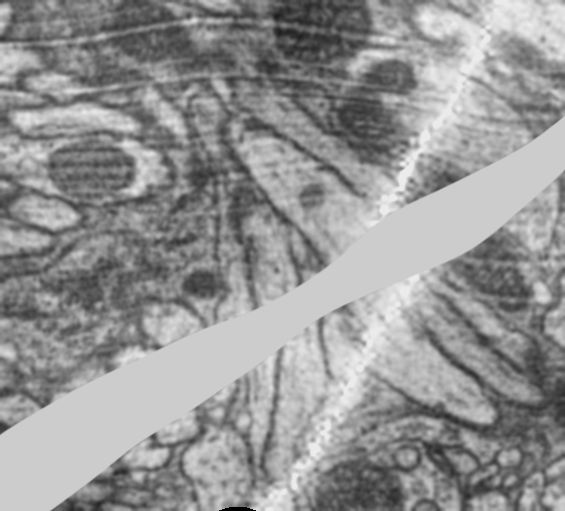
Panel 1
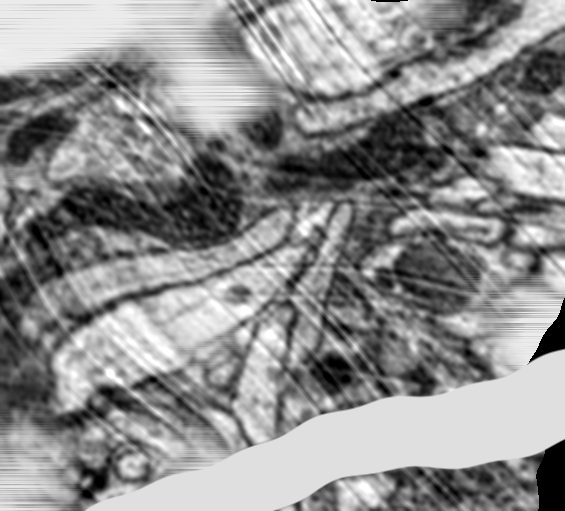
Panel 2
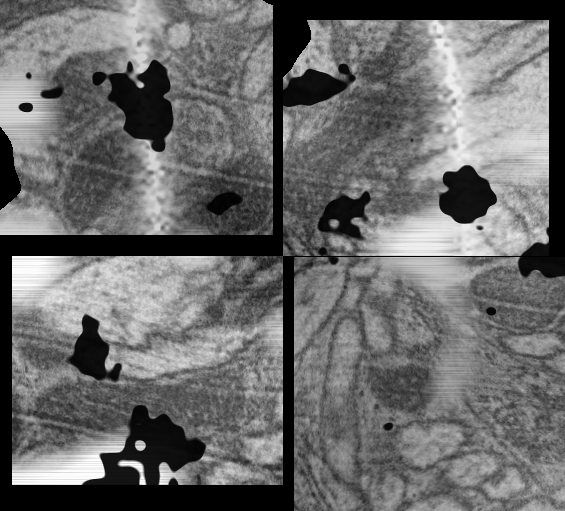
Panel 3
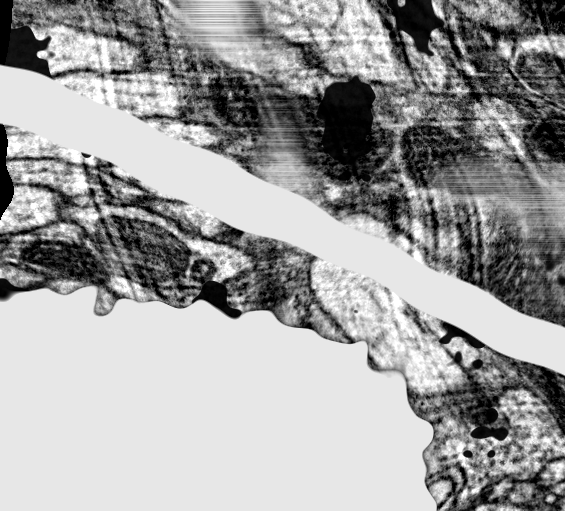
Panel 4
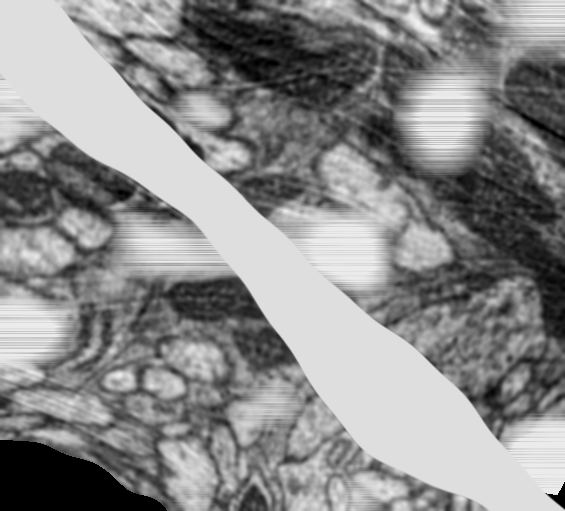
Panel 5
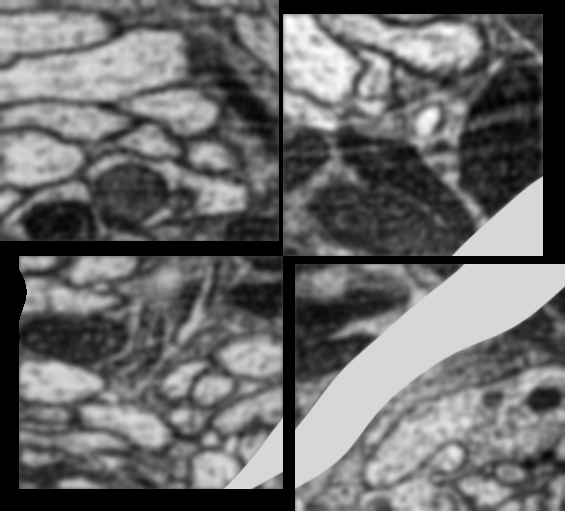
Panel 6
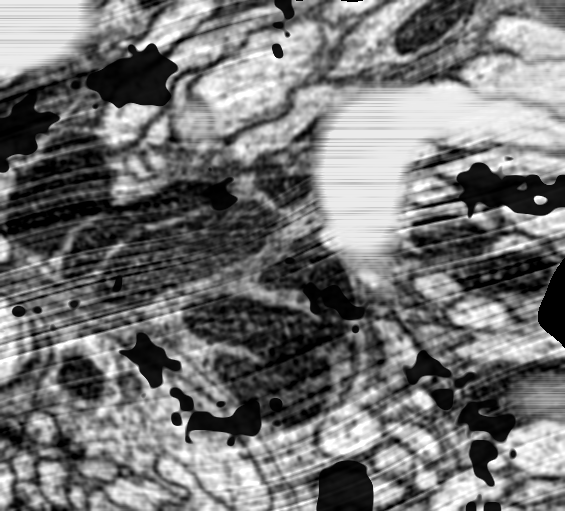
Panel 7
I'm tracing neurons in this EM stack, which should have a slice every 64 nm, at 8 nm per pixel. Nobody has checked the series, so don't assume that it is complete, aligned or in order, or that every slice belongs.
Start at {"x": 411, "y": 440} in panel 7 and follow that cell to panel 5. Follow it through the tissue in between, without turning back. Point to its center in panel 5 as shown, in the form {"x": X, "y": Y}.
{"x": 119, "y": 382}

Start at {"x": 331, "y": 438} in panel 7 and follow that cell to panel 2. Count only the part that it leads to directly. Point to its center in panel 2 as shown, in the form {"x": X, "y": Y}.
{"x": 370, "y": 490}

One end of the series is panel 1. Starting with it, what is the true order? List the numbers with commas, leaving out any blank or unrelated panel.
1, 2, 3, 4, 5, 6, 7

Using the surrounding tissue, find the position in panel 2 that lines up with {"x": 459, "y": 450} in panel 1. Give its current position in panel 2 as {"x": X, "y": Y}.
{"x": 81, "y": 460}

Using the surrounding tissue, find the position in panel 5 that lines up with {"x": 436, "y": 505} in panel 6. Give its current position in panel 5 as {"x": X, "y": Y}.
{"x": 330, "y": 492}

